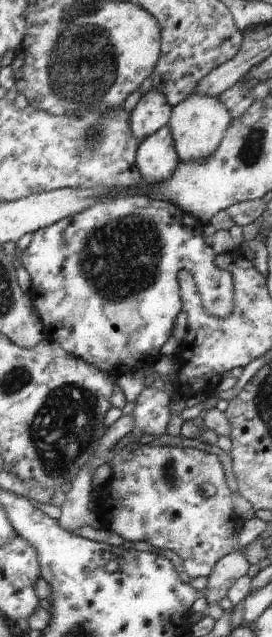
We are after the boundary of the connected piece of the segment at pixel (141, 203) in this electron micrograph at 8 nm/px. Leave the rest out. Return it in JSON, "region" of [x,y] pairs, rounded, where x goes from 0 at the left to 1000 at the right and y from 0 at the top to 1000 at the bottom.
{"region":[[[496,306],[467,311],[423,311],[415,316],[386,314],[349,323],[290,334],[283,339],[257,339],[221,350],[151,359],[125,369],[114,385],[88,394],[77,405],[77,416],[88,418],[114,432],[121,466],[140,495],[158,504],[173,532],[213,537],[250,554],[276,556],[279,560],[309,562],[324,570],[382,581],[390,586],[423,587],[449,592],[471,586],[507,581],[537,582],[559,571],[574,571],[596,562],[592,545],[599,538],[629,529],[636,520],[636,504],[651,491],[665,488],[662,451],[654,447],[651,430],[669,422],[691,425],[724,447],[724,458],[739,466],[739,474],[754,490],[798,501],[827,501],[860,488],[860,446],[846,427],[794,419],[783,410],[794,400],[779,391],[750,380],[750,355],[732,344],[702,336],[676,334],[658,323],[607,314],[577,314],[529,306]]]}

